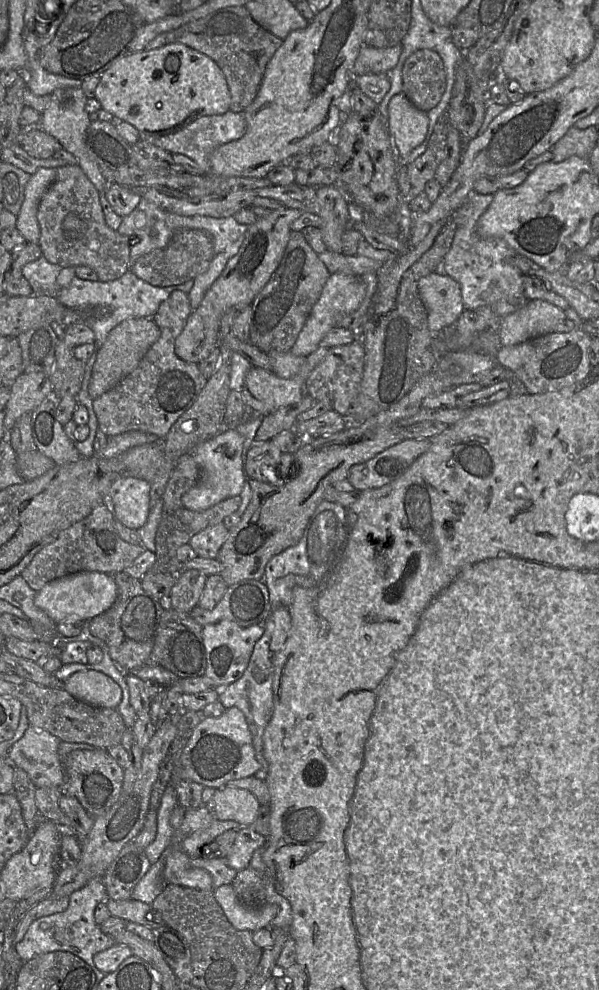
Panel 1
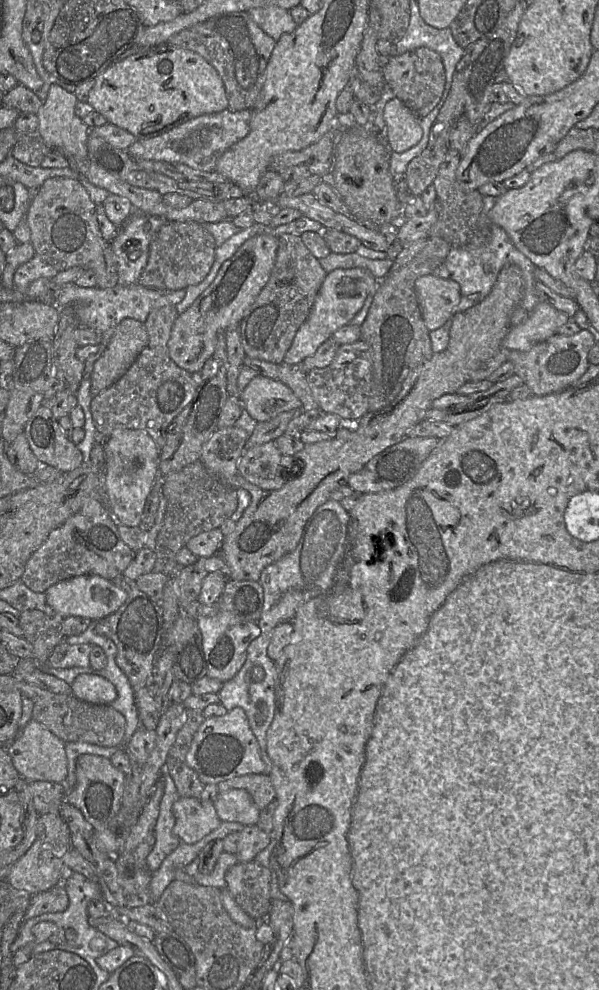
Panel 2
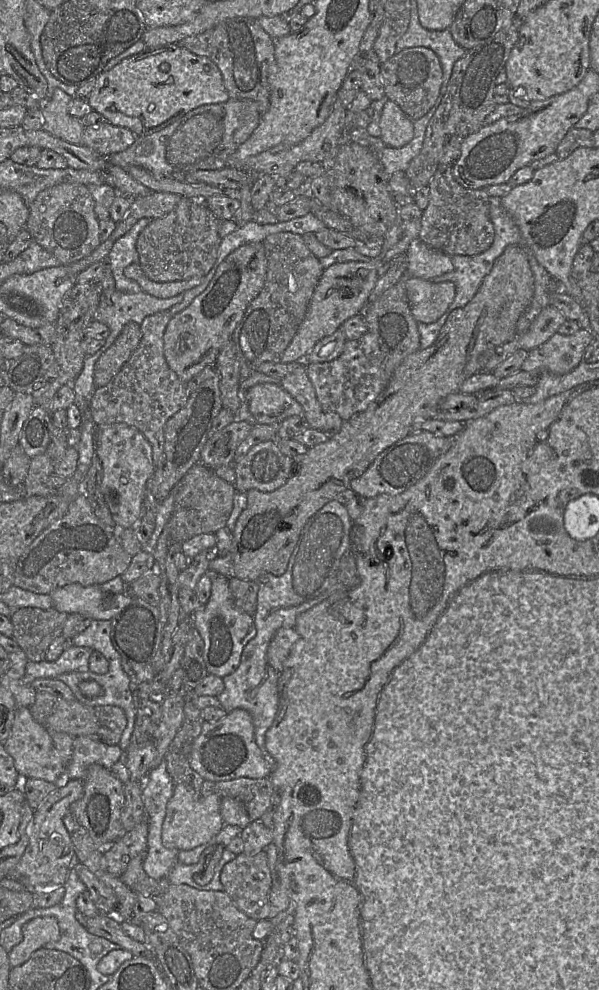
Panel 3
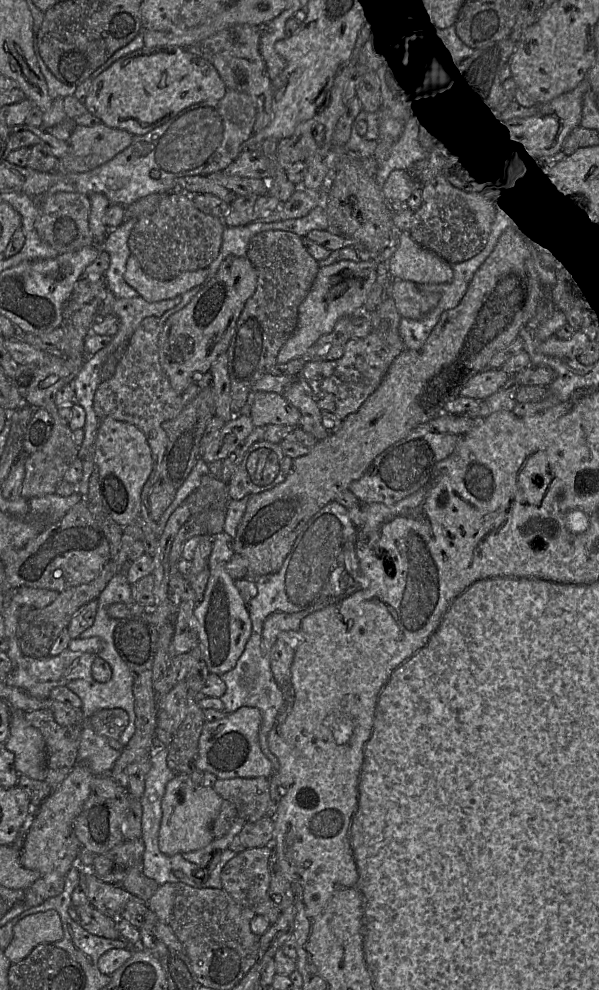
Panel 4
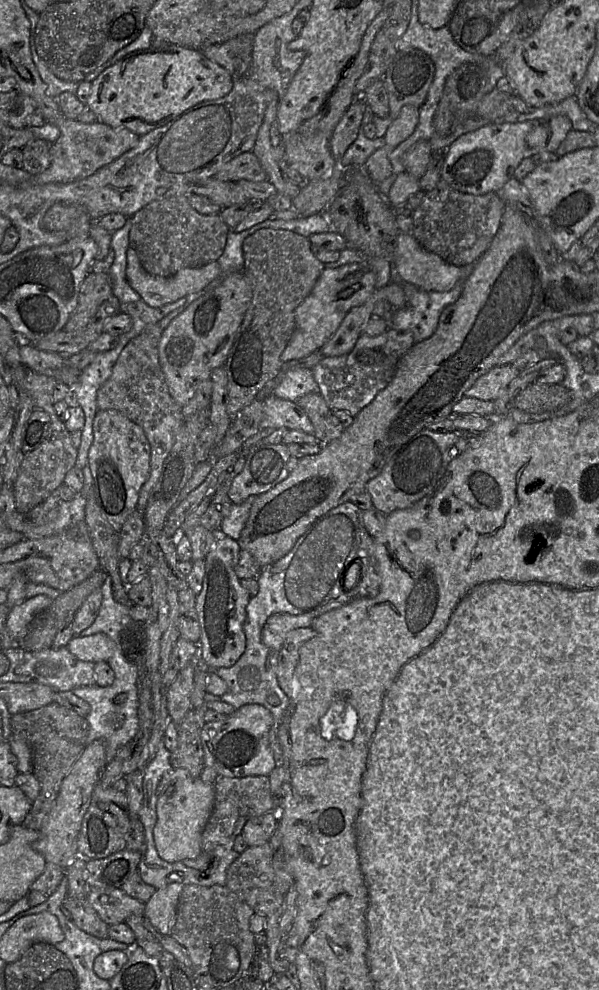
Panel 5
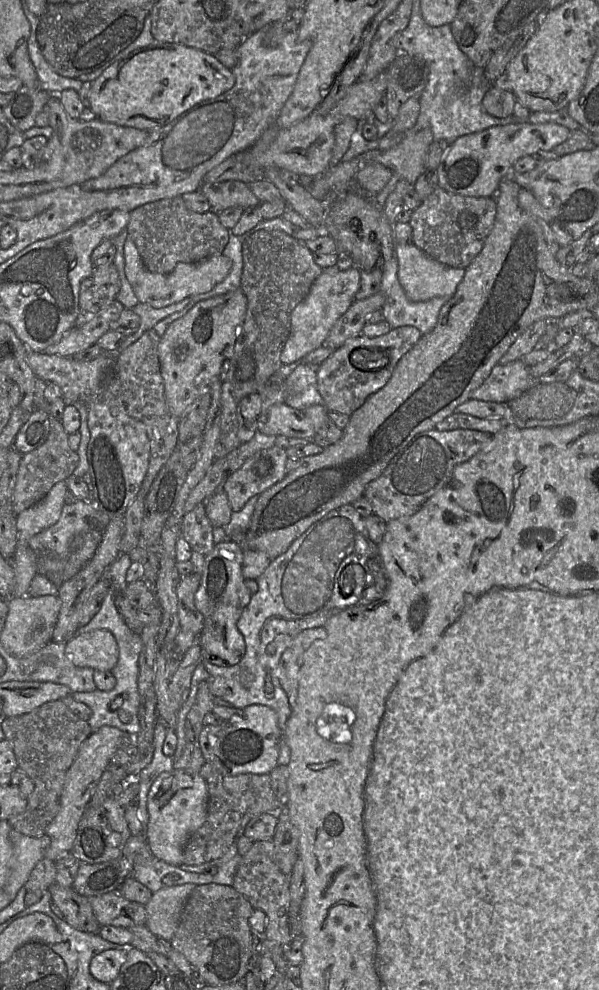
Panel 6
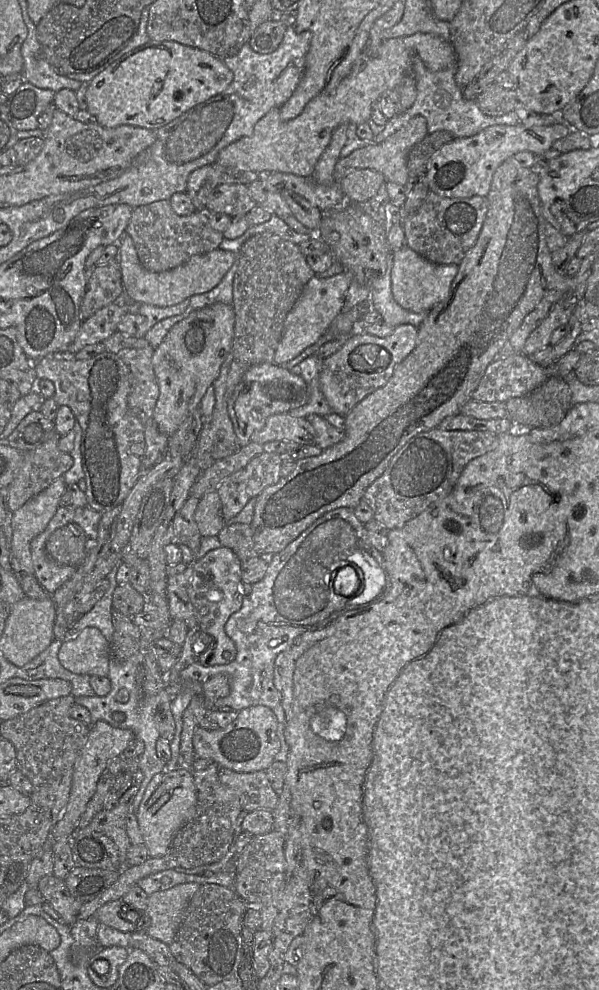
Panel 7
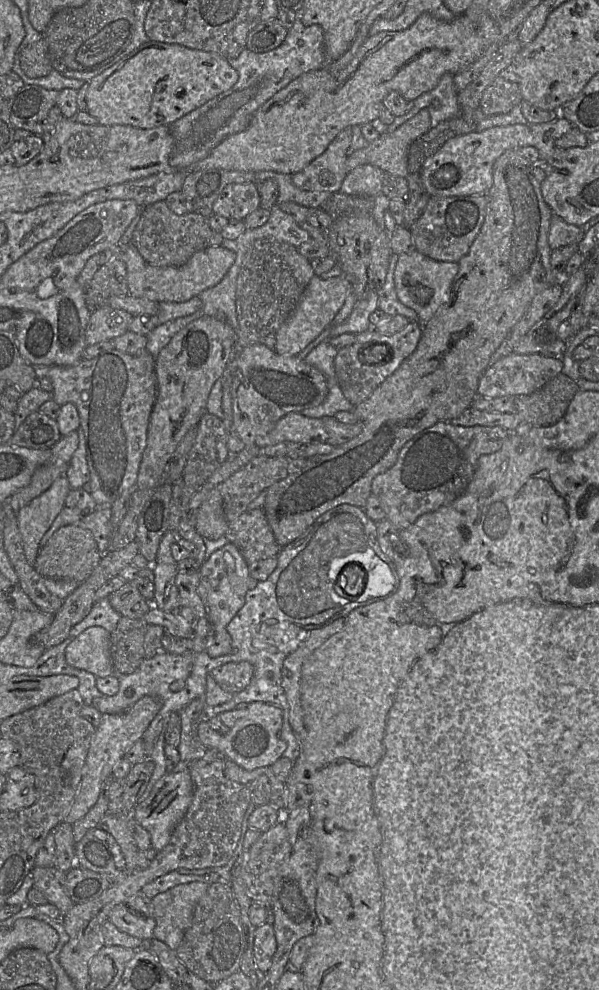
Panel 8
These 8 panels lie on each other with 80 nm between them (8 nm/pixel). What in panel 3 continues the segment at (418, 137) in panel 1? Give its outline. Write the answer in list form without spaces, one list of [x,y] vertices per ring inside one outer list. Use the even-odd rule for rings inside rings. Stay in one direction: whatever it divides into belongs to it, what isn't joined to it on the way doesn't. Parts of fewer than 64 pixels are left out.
[[[393,101],[384,105],[380,127],[381,140],[388,147],[400,148],[408,144],[414,137],[414,124]]]

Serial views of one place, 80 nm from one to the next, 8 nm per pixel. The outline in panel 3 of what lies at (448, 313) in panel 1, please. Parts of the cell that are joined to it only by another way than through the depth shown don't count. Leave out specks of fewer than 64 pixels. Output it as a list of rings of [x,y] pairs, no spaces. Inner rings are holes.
[[[409,277],[405,289],[413,317],[426,324],[436,322],[446,312],[456,293],[452,282],[434,283],[417,277]]]

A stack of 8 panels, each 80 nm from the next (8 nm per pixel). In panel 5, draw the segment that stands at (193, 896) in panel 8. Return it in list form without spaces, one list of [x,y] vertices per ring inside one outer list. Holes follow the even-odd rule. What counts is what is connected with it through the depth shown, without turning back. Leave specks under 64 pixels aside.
[[[169,883],[166,887],[157,889],[144,903],[145,917],[161,935],[171,935],[183,887],[182,883]]]

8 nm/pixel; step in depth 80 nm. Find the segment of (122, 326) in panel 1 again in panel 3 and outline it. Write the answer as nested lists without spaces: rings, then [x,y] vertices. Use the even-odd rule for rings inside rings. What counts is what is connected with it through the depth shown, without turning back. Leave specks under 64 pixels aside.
[[[135,322],[126,324],[114,343],[98,359],[94,370],[94,385],[108,384],[122,369],[136,350],[141,339],[141,327]]]

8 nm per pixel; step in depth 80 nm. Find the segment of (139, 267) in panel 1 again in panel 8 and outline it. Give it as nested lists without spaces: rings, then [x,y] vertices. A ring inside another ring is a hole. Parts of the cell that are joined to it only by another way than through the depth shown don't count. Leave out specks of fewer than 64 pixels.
[[[158,201],[143,209],[132,235],[132,243],[143,259],[157,267],[181,266],[197,251],[221,246],[223,240],[221,233],[211,229],[208,218],[194,212],[177,215],[165,201]]]

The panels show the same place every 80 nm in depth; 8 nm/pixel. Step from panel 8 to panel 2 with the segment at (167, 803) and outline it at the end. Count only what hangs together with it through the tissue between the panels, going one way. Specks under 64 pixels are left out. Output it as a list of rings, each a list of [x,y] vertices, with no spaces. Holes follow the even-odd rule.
[[[180,797],[173,804],[175,826],[173,833],[181,842],[194,844],[219,827],[214,802],[198,798]]]

